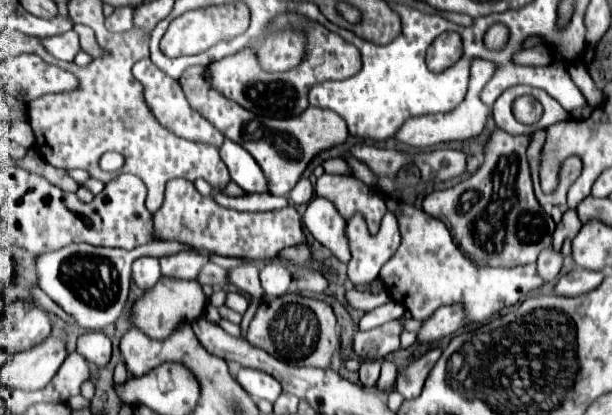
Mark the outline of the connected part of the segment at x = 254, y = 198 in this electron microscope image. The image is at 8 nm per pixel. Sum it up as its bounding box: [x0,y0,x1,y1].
[213,192,289,212]

